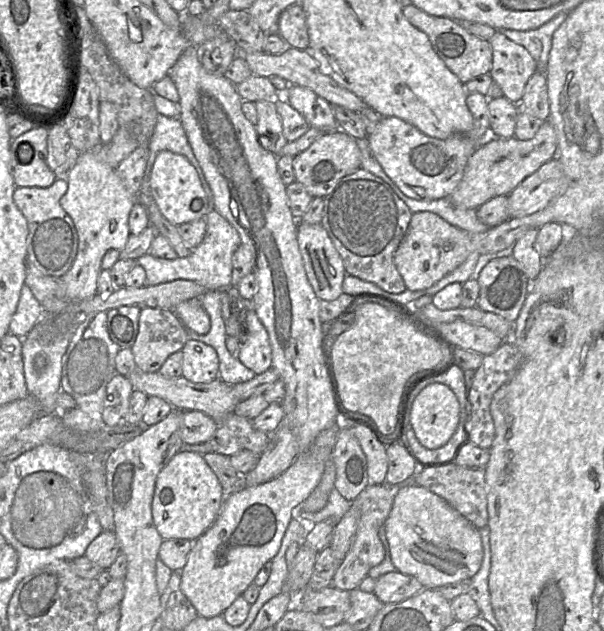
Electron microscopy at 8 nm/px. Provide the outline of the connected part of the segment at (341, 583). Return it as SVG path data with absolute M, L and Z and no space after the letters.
M369 484L355 499L359 508L359 522L351 547L333 576L333 587L346 591L358 588L361 581L368 576L369 570L383 561L385 551L378 530L391 511L394 496L387 484Z

